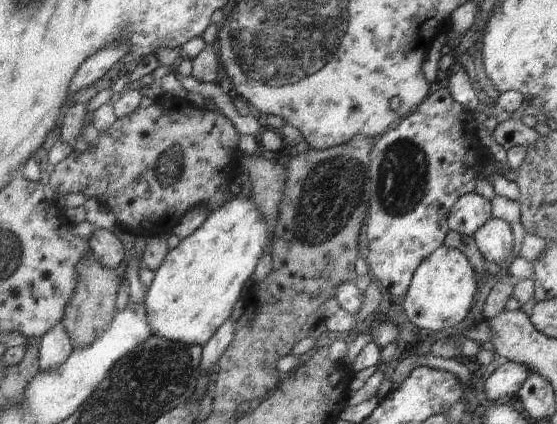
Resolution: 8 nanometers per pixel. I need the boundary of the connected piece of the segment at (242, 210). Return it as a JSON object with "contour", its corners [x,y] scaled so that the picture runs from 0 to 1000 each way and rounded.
{"contour":[[[415,465],[395,491],[375,502],[355,540],[327,564],[320,583],[296,604],[262,686],[259,717],[275,790],[309,807],[364,818],[384,781],[413,750],[418,719],[449,667],[447,658],[456,646],[469,599],[476,585],[487,583],[483,573],[487,552],[451,465]]]}

